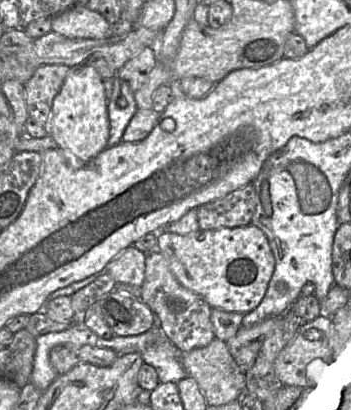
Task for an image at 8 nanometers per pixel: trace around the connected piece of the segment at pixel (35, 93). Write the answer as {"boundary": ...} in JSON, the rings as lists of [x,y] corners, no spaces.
{"boundary":[[[62,64],[43,65],[24,84],[28,116],[46,128],[49,128],[53,100],[71,70]]]}

